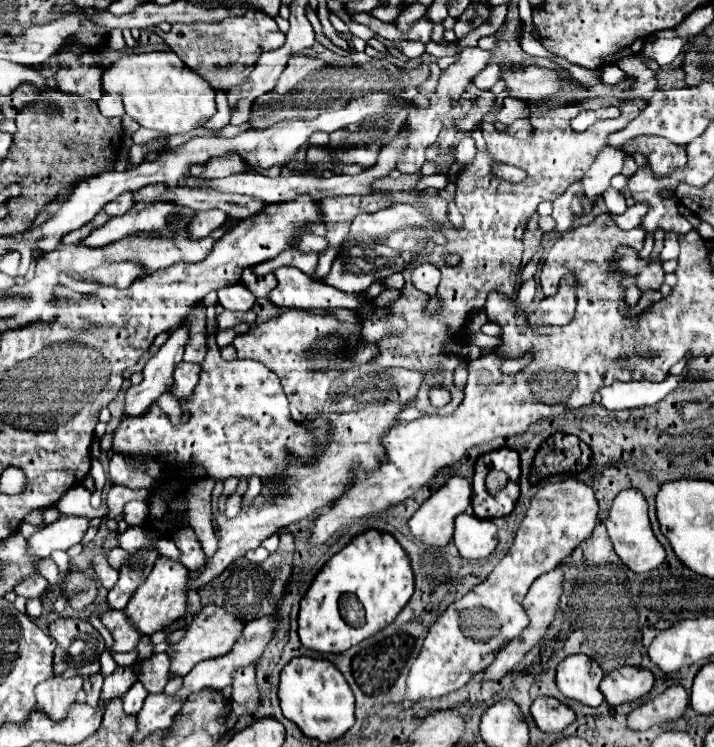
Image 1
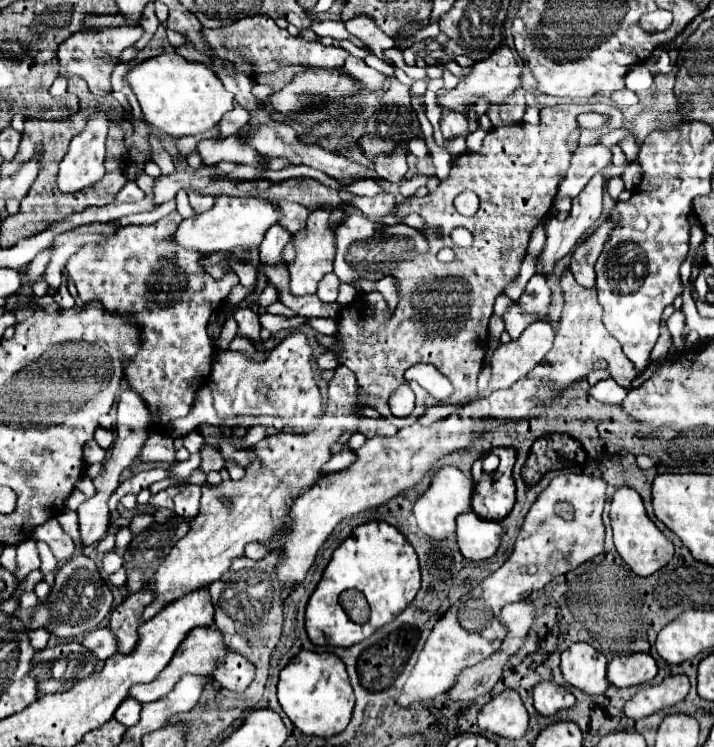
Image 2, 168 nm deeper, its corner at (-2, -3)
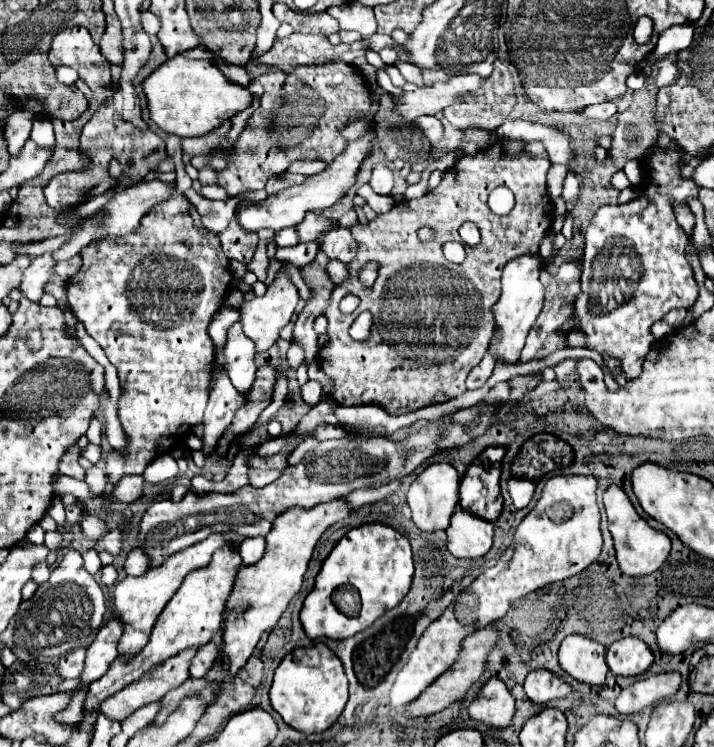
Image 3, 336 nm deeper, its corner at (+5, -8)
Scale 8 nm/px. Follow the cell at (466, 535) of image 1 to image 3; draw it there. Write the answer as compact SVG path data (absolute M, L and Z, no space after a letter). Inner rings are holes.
M458 510L452 514L448 534L448 550L456 558L480 558L488 554L494 538L494 524Z

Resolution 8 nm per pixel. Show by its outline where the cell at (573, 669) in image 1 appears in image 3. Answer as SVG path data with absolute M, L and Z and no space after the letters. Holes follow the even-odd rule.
M568 636L564 638L564 642L560 644L560 650L558 650L558 660L560 660L560 666L562 670L572 676L574 680L578 682L584 682L584 684L590 684L590 686L602 686L604 680L606 680L606 674L608 674L608 666L606 666L606 648L590 638L584 638L584 636Z

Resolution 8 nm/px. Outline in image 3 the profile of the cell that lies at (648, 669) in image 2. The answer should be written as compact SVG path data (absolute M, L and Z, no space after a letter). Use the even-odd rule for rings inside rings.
M622 638L606 652L606 664L614 676L640 676L654 662L650 648L638 638Z

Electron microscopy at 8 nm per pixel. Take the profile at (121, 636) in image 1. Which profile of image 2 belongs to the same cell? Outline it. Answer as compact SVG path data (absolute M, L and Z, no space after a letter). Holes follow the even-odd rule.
M109 629L91 631L91 633L87 633L83 637L81 643L83 643L83 647L87 651L91 651L101 661L105 661L111 655L115 655L115 637L111 637L111 631Z

